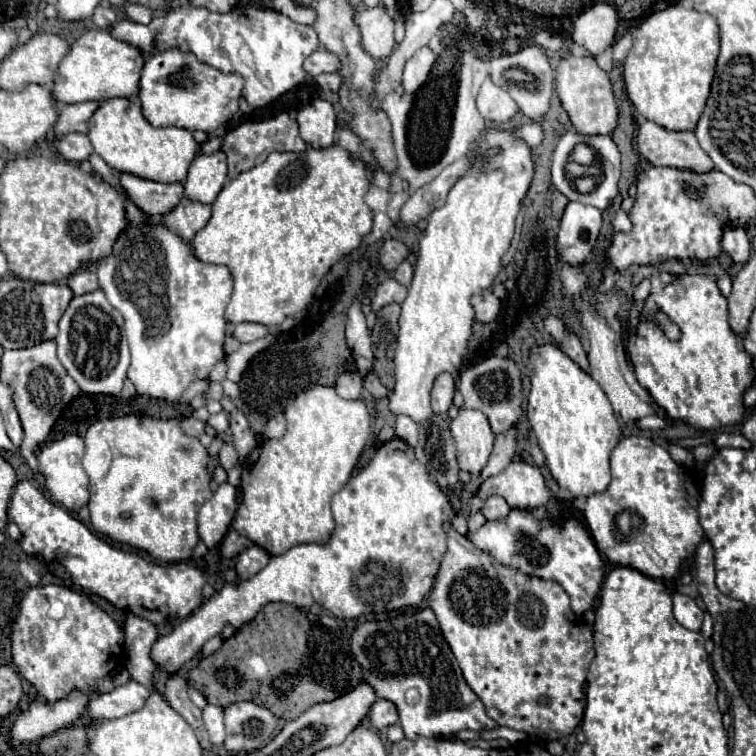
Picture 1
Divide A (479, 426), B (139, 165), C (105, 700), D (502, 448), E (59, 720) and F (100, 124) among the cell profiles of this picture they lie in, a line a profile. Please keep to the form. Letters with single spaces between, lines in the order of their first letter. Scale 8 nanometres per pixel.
A
B F
C
D
E

